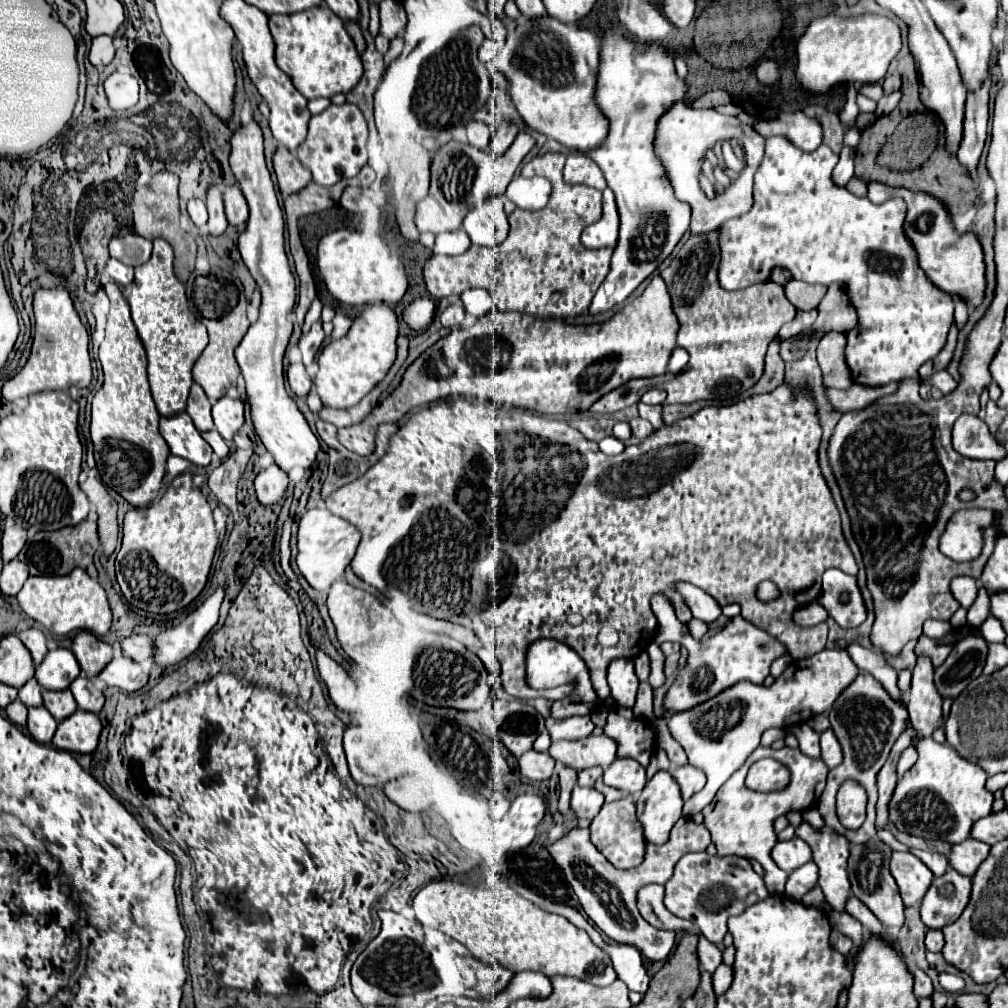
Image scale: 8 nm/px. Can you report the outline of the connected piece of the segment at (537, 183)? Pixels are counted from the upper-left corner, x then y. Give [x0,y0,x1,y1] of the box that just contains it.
[504,176,552,210]

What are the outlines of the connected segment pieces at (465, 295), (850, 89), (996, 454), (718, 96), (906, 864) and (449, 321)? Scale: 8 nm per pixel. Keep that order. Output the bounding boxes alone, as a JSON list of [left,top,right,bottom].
[[460,288,494,316],[839,82,859,127],[952,414,1006,460],[696,90,732,108],[890,852,934,908],[440,304,466,328]]

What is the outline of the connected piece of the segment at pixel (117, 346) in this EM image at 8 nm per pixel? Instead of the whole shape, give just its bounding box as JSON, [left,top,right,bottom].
[90,282,170,508]

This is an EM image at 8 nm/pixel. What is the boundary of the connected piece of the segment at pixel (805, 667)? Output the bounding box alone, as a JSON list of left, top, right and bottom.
[668,649,858,816]

